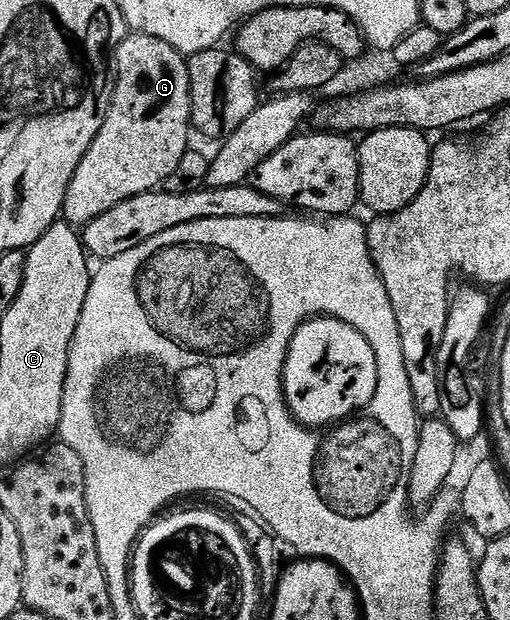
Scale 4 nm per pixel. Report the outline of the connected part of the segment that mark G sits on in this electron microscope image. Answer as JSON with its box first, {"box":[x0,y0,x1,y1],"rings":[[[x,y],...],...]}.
{"box":[61,32,193,228],"rings":[[[131,32],[120,46],[114,47],[113,62],[114,73],[116,70],[119,75],[116,78],[114,75],[113,78],[111,106],[107,110],[105,124],[101,132],[97,132],[97,140],[93,140],[89,152],[85,152],[81,164],[77,164],[77,172],[73,172],[69,192],[65,192],[61,218],[68,226],[76,228],[89,225],[97,220],[97,216],[109,212],[109,208],[117,208],[117,204],[133,196],[158,191],[167,178],[173,176],[173,168],[181,164],[181,156],[185,156],[189,149],[187,141],[193,135],[191,89],[187,58],[184,55],[165,44],[165,40]]]}

